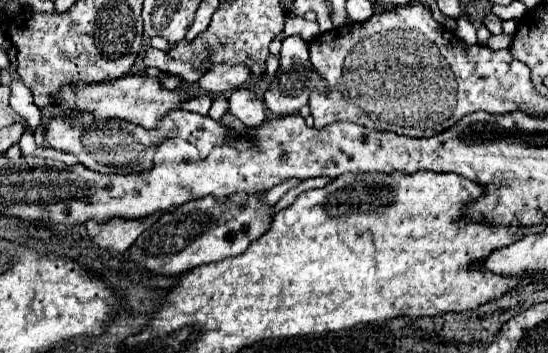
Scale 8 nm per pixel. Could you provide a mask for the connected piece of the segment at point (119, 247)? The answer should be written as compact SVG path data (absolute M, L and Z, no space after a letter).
M154 214L150 218L142 218L142 220L120 220L120 218L116 218L116 220L110 220L106 224L98 224L94 220L88 220L86 230L88 230L88 238L98 248L112 250L112 252L124 252L156 220L158 220L158 214Z

